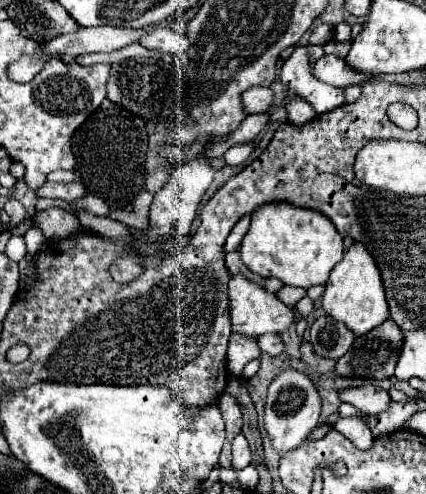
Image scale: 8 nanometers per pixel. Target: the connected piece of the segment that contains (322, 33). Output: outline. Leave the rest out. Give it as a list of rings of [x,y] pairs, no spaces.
[[[321,24],[312,30],[310,43],[324,44],[329,41],[332,35],[332,27],[327,24]]]

